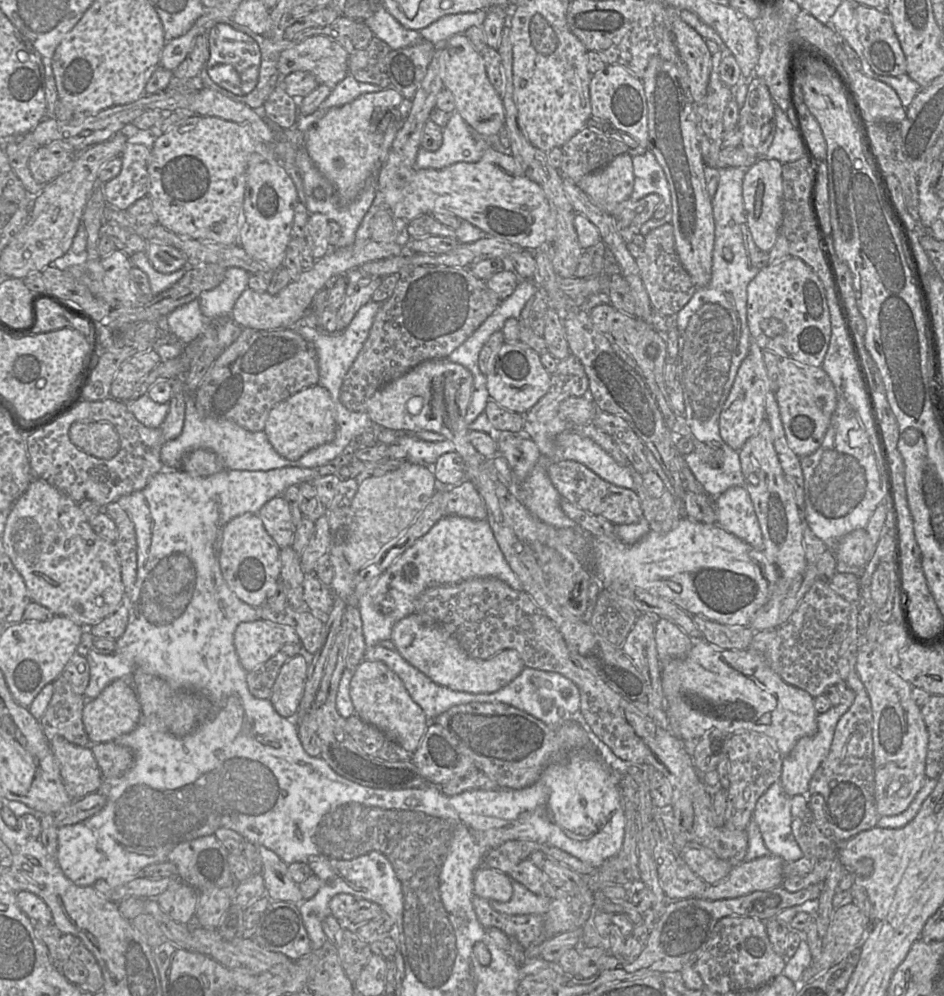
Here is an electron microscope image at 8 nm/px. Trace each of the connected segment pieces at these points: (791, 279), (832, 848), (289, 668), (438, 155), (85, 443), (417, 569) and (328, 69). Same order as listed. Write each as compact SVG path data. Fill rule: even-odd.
M786 257L776 263L769 264L767 267L760 269L757 275L751 280L747 287L747 324L749 332L754 341L763 351L771 351L778 355L780 358L792 359L801 364L821 367L824 361L824 357L828 350L828 346L831 338L831 323L830 312L825 295L825 289L823 283L814 271L805 262L797 257Z
M808 807L803 816L792 817L792 834L803 852L803 857L794 862L785 862L783 865L783 881L781 886L789 892L796 892L813 884L821 884L837 860L838 844L826 837L816 826L814 816Z
M301 654L281 667L269 698L276 712L284 718L294 719L303 697L307 678L307 661Z
M458 112L451 114L442 132L442 145L437 151L419 149L416 169L441 170L457 162L478 162L489 146L504 154L511 153L511 148L507 149L501 144L498 134L483 137L471 129Z
M77 421L69 429L69 438L80 450L100 459L113 458L120 448L118 433L108 421Z
M445 515L403 552L359 599L366 647L390 640L393 626L415 612L415 600L425 589L489 577L507 583L516 591L523 591L523 585L505 560L487 519Z
M314 35L281 52L277 69L281 77L296 71L310 72L318 85L335 87L348 72L347 51L334 39Z

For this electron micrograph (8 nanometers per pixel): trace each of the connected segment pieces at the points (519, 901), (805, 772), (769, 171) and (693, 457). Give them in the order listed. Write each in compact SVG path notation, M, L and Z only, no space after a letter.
M511 880L511 884L513 893L509 901L489 901L495 911L508 915L544 915L548 911L551 899L532 893L514 880Z
M841 702L839 705L832 706L827 712L818 714L817 716L817 732L812 736L799 739L794 748L786 756L783 756L782 773L780 783L784 792L793 797L795 795L808 795L810 780L818 769L822 761L827 757L836 725L848 709L851 703Z
M758 159L747 168L742 184L742 195L747 224L757 248L769 252L776 243L783 221L782 166L776 159Z
M734 449L730 451L737 456L722 457L718 467L705 463L696 452L684 456L695 478L711 498L718 497L731 487L745 484L740 457L738 457L739 451Z

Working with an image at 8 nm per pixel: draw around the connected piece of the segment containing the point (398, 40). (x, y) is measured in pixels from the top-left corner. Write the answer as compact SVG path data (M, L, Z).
M376 5L373 15L364 22L373 35L385 42L391 50L411 47L423 40L419 31L404 28L386 9L379 5Z

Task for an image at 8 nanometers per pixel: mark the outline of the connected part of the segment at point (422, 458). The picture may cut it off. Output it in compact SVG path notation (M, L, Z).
M404 436L399 438L396 443L407 451L409 461L422 463L431 470L441 455L455 451L454 444L447 439L440 442L429 442L414 436Z

